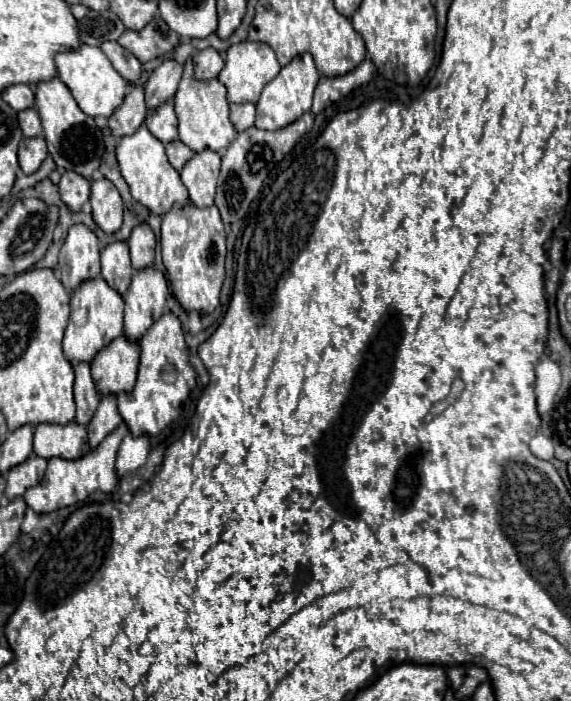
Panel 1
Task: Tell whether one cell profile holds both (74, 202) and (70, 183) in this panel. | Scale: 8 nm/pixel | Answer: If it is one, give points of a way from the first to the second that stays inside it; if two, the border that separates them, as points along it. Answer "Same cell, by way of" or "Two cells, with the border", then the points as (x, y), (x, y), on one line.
Same cell, by way of (72, 193)

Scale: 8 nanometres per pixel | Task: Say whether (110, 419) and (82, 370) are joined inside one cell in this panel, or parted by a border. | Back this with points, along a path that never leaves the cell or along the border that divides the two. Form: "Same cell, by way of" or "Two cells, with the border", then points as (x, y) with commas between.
Two cells, with the border (87, 426), (90, 424), (90, 421), (94, 418), (95, 410), (97, 410), (98, 408), (101, 396)

